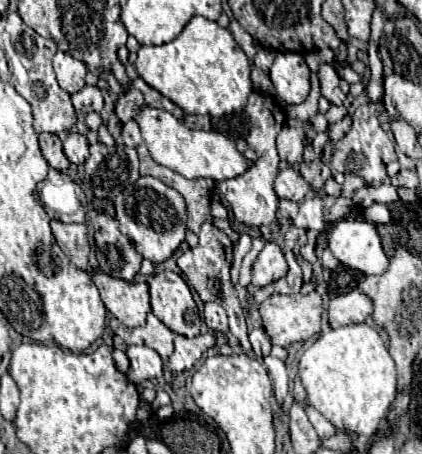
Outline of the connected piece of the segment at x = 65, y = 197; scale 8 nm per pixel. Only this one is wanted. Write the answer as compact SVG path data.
M49 169L47 179L39 185L39 199L51 219L59 219L61 223L85 223L87 199L69 175Z

